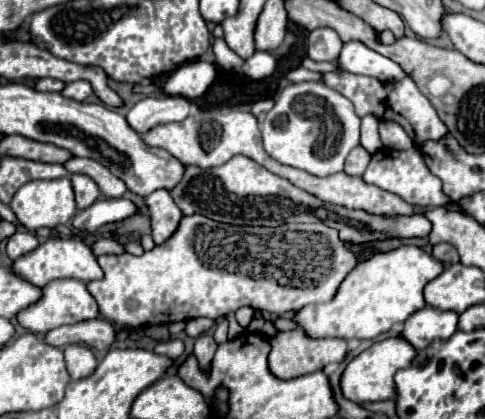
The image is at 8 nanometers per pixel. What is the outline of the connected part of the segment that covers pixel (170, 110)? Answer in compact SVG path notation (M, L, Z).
M147 96L141 102L137 102L129 112L127 112L127 122L131 128L135 128L139 134L145 134L147 130L159 126L159 124L169 124L169 122L181 122L183 118L189 116L191 100L185 96L161 96L153 98Z

